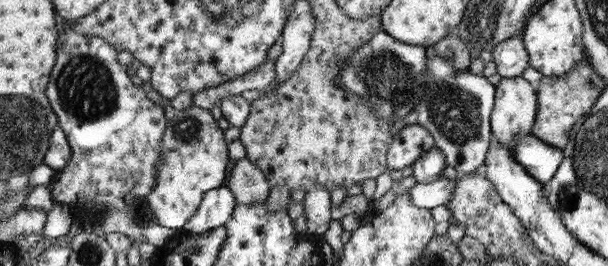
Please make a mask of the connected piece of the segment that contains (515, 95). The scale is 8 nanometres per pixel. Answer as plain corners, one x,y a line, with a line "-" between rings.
522,76
502,78
495,85
491,140
514,147
514,140
520,135
532,135
537,123
537,104
537,89

